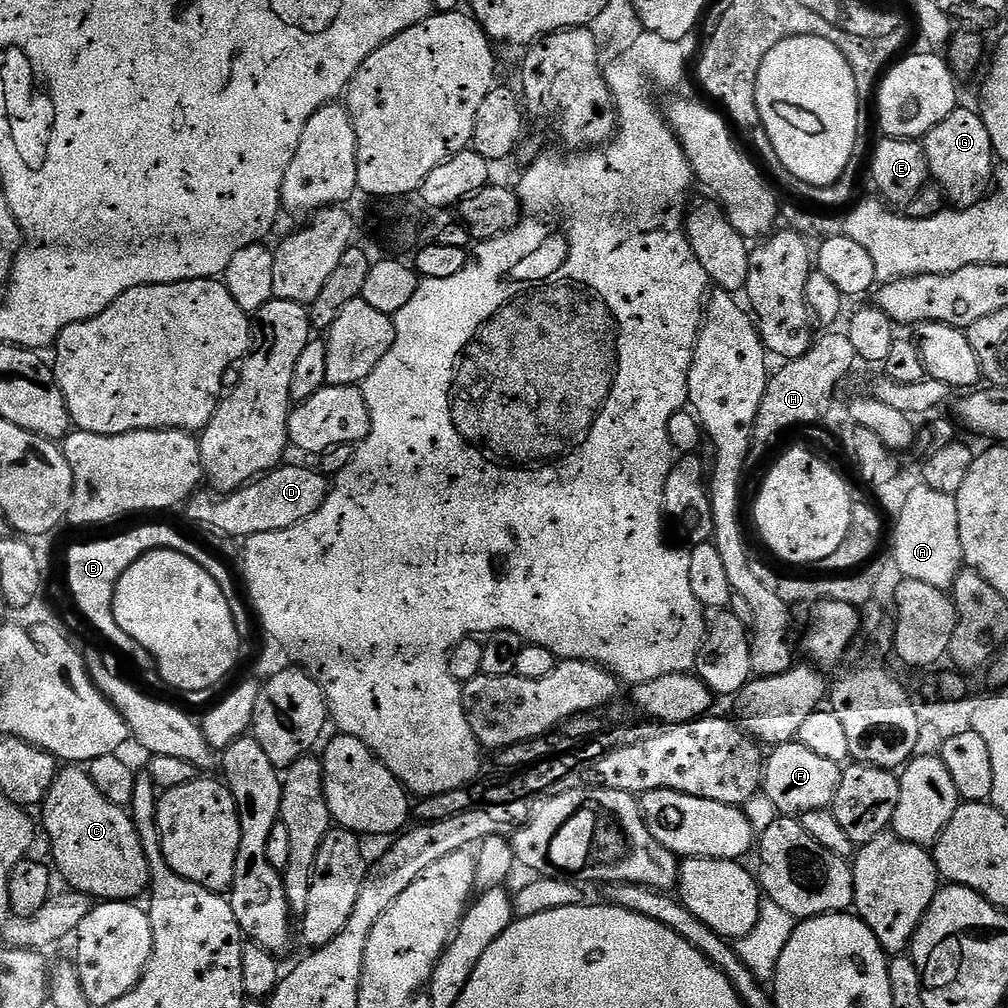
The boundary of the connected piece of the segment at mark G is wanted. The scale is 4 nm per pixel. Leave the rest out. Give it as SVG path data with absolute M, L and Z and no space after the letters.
M957 106L938 126L934 126L923 137L924 153L928 156L929 165L940 164L934 176L953 209L968 208L984 199L988 188L988 163L994 160L990 130L986 130L984 119L979 111L972 112L964 106Z

